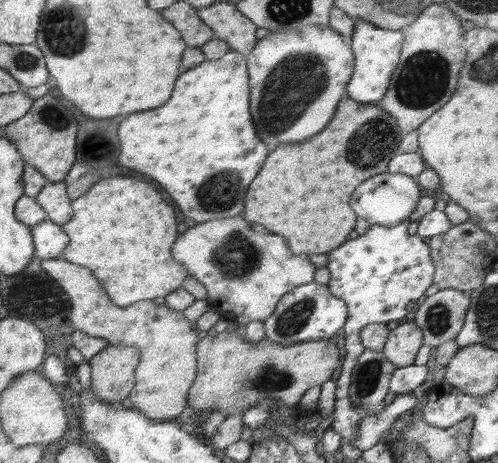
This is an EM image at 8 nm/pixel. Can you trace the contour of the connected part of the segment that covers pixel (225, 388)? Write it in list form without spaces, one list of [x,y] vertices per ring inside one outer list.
[[[223,331],[216,336],[207,335],[198,341],[198,371],[197,379],[189,388],[190,411],[194,408],[215,408],[220,410],[222,417],[232,416],[260,405],[260,400],[275,398],[288,407],[300,402],[304,393],[312,386],[322,385],[338,368],[340,350],[328,340],[315,340],[296,343],[290,346],[281,345],[264,339],[257,343],[246,341],[237,331]]]

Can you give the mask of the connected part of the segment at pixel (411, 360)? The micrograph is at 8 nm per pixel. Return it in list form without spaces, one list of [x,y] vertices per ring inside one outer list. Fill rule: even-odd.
[[[411,319],[409,321],[401,321],[396,328],[389,330],[382,351],[385,357],[398,368],[414,364],[416,362],[417,352],[422,346],[424,346],[424,330]]]

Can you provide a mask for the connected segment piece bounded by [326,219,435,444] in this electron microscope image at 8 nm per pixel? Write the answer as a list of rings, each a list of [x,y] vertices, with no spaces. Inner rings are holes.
[[[408,219],[396,226],[382,226],[381,224],[372,224],[366,234],[362,236],[356,235],[346,244],[341,244],[340,247],[335,248],[329,252],[327,268],[330,271],[330,288],[331,293],[336,297],[342,298],[346,304],[350,303],[349,316],[346,319],[344,327],[345,332],[345,350],[346,360],[342,361],[342,368],[339,370],[336,381],[335,390],[335,415],[331,427],[336,434],[340,434],[343,443],[351,444],[357,437],[357,428],[359,422],[363,419],[361,415],[356,412],[349,399],[349,387],[352,386],[353,368],[357,364],[357,359],[360,358],[362,352],[365,351],[365,345],[361,343],[361,331],[369,324],[374,322],[390,322],[390,320],[399,320],[404,318],[408,312],[414,310],[416,300],[420,296],[424,296],[424,292],[434,284],[432,282],[432,274],[435,273],[435,266],[433,265],[430,256],[430,246],[424,244],[422,236],[416,234],[410,236],[408,234]]]

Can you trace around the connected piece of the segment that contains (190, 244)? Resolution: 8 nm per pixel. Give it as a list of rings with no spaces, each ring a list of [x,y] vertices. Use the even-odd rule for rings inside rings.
[[[234,216],[230,220],[210,220],[206,224],[196,224],[182,234],[182,240],[174,244],[174,260],[184,264],[189,275],[204,285],[208,292],[207,301],[212,309],[220,311],[220,306],[226,304],[224,308],[238,308],[242,306],[244,316],[252,314],[253,320],[263,321],[269,318],[281,302],[282,296],[288,295],[293,288],[308,284],[314,280],[313,261],[309,255],[304,253],[300,256],[292,254],[284,236],[270,234],[264,226],[260,224],[248,224],[240,216]],[[252,300],[252,310],[246,312]]]

